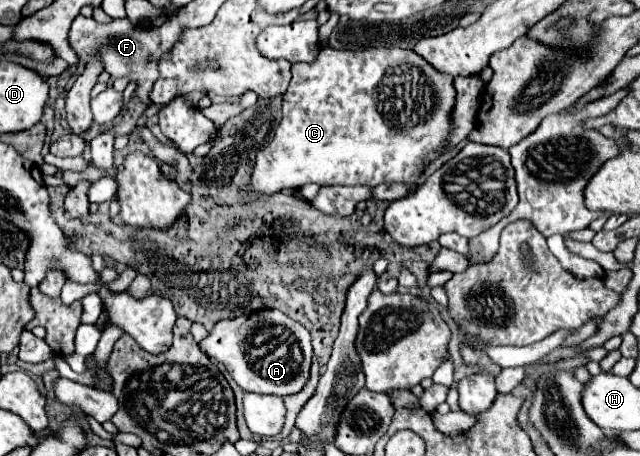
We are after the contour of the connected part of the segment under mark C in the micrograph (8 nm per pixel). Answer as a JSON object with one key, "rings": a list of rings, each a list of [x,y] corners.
{"rings":[[[323,47],[315,63],[295,63],[293,65],[293,79],[289,83],[289,89],[283,95],[283,119],[281,125],[275,131],[273,141],[263,147],[257,155],[253,175],[247,183],[245,189],[239,193],[239,201],[247,203],[259,197],[271,197],[283,189],[301,189],[307,183],[317,183],[317,185],[381,185],[387,181],[407,181],[411,189],[417,185],[417,181],[423,175],[423,169],[441,155],[439,147],[449,135],[449,115],[455,105],[455,87],[453,79],[447,75],[441,75],[435,71],[425,59],[421,59],[415,51],[409,49],[399,49],[399,47],[369,47],[361,51],[337,51],[331,47]]]}

